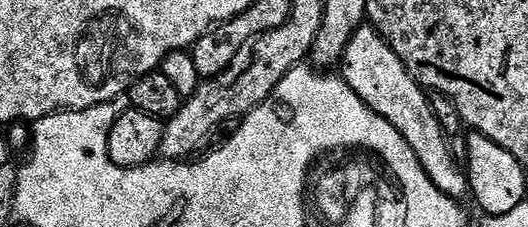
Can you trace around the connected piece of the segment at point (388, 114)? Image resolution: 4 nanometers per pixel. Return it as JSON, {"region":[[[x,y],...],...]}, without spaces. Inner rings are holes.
{"region":[[[366,23],[355,31],[343,61],[344,64],[339,69],[340,76],[344,77],[351,91],[355,91],[359,99],[363,99],[367,107],[371,107],[371,111],[383,115],[383,119],[387,119],[387,123],[391,123],[391,127],[395,127],[395,131],[399,131],[403,139],[407,139],[407,147],[415,151],[431,183],[435,183],[439,191],[454,199],[461,199],[464,193],[468,194],[470,185],[466,170],[457,166],[457,161],[449,150],[450,138],[435,115],[430,94],[409,74],[399,55],[395,55],[392,47],[378,35],[372,25]]]}

